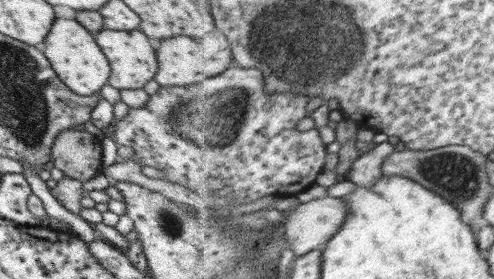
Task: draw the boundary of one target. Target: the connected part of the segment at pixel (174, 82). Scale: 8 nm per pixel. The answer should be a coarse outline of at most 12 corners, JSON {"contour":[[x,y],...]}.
{"contour":[[221,33],[159,41],[160,87],[194,86],[235,63]]}

